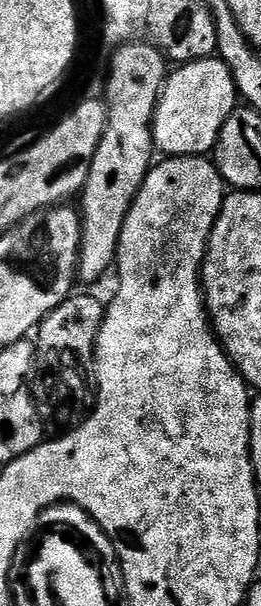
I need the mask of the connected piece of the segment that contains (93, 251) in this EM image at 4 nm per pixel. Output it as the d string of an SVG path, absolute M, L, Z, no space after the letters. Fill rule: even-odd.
M131 43L135 44L121 44L112 55L108 71L112 74L113 81L103 89L103 100L107 105L103 138L95 150L85 191L79 196L79 276L89 284L95 283L108 268L110 271L114 267L123 222L155 160L152 122L157 109L157 99L161 96L161 87L167 77L167 60L161 49L152 43Z

